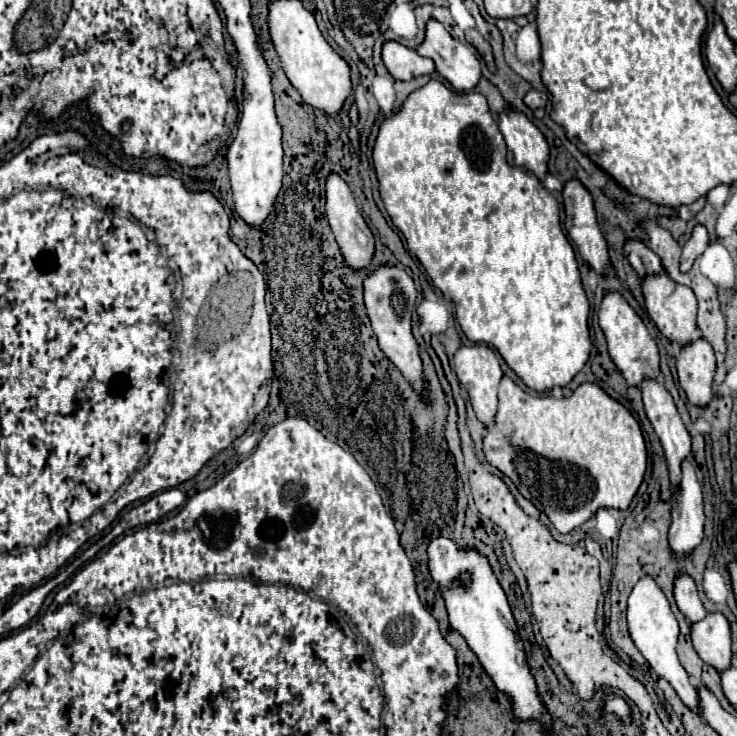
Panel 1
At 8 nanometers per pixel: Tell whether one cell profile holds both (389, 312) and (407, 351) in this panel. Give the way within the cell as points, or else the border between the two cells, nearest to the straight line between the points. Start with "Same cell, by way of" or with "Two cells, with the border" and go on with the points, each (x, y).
Same cell, by way of (400, 331)

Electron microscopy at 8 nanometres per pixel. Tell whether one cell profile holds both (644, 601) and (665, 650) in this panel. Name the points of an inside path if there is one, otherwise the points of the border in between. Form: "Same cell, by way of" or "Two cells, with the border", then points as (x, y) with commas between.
Same cell, by way of (663, 648)

